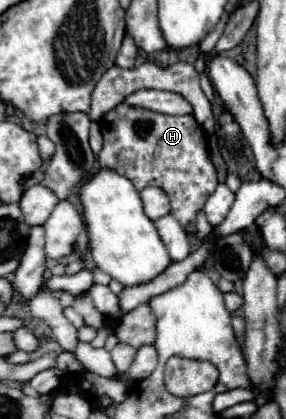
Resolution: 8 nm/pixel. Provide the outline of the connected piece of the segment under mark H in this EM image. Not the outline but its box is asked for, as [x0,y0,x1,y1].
[97,104,219,234]

